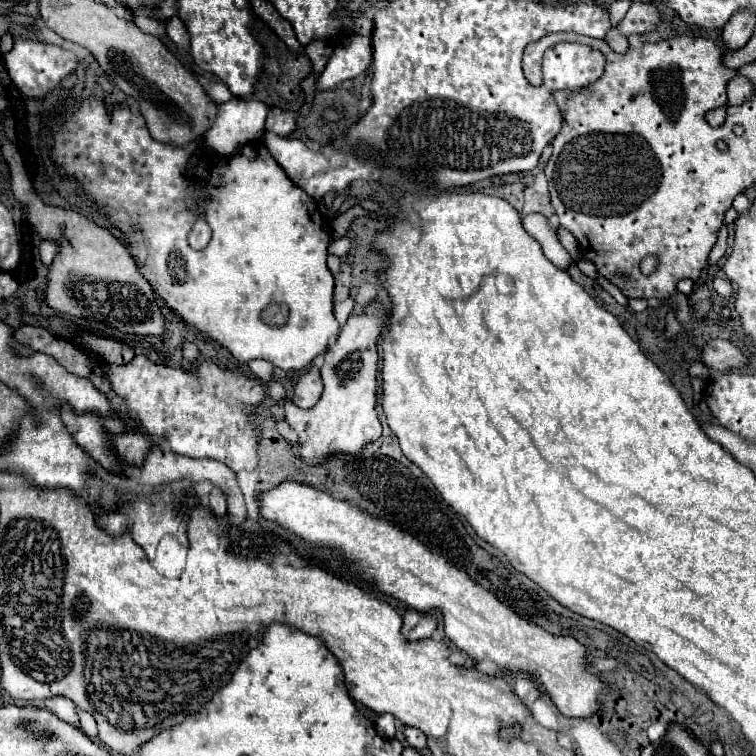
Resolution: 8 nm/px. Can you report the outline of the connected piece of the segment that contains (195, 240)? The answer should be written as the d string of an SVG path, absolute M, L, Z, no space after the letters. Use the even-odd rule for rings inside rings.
M198 220L190 232L190 246L194 250L202 250L210 242L210 228L204 220Z

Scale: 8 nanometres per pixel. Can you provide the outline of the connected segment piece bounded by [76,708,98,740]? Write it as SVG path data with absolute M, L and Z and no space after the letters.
M76 708L76 714L78 714L78 718L80 718L80 730L82 730L86 736L90 736L92 740L96 740L98 730L96 730L96 720L94 720L94 716L92 716L92 714L86 714L86 712L80 710L80 708Z

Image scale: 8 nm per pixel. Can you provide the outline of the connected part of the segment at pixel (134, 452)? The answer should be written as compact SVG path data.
M126 430L124 434L114 436L116 454L130 464L142 464L144 454L150 450L152 444L154 444L154 438L150 434L146 434L144 430L138 430L138 432Z

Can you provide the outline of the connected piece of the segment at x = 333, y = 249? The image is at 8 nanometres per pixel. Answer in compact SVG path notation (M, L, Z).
M347 236L334 240L334 242L330 244L330 248L328 248L330 254L338 254L340 258L346 258L346 256L348 256L348 250L350 250L350 240L348 240Z

